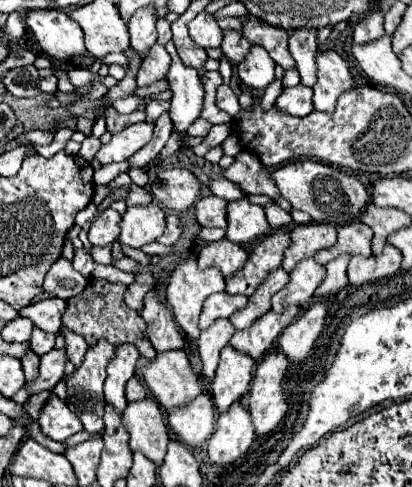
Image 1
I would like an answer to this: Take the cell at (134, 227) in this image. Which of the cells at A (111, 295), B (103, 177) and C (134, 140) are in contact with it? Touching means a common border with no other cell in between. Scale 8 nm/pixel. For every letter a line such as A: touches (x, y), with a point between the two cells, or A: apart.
A: apart
B: apart
C: apart

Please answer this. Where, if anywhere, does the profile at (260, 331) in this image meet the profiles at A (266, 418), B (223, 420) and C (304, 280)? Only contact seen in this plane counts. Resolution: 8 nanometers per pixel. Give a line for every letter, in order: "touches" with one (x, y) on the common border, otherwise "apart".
A: touches (266, 353)
B: apart
C: touches (285, 308)

